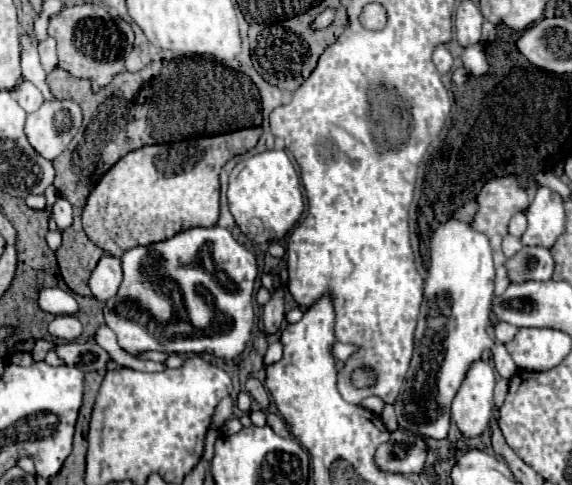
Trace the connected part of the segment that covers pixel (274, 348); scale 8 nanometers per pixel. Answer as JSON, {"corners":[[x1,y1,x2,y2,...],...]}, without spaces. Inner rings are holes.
{"corners":[[280,341,270,343,266,354,263,356,264,365,270,365,281,360,283,356,283,346]]}

